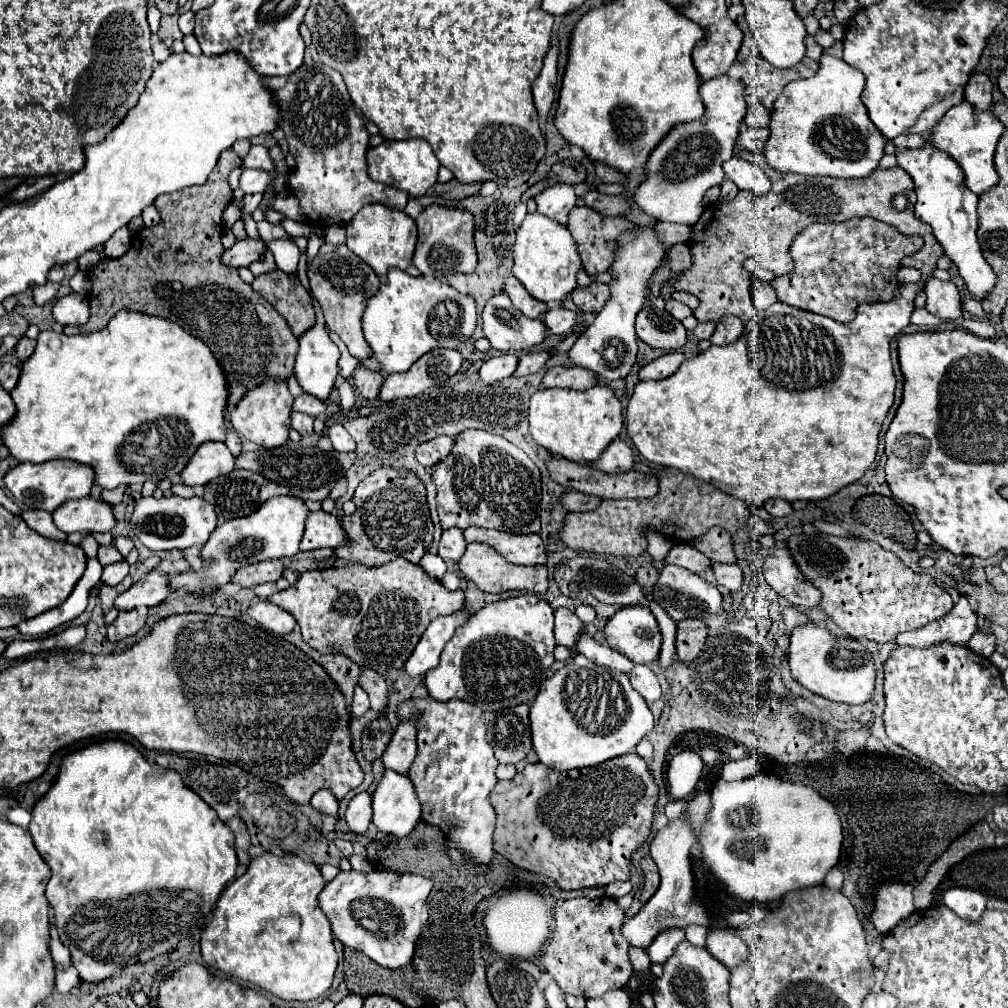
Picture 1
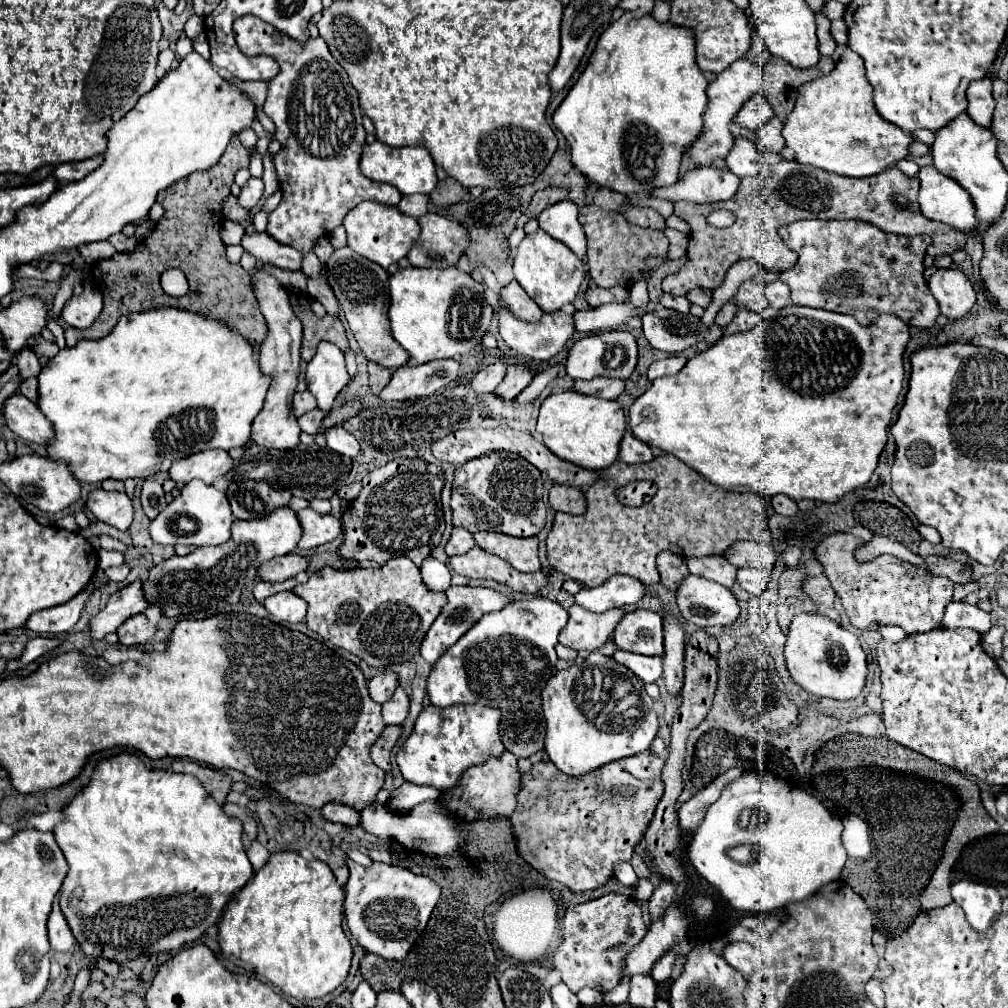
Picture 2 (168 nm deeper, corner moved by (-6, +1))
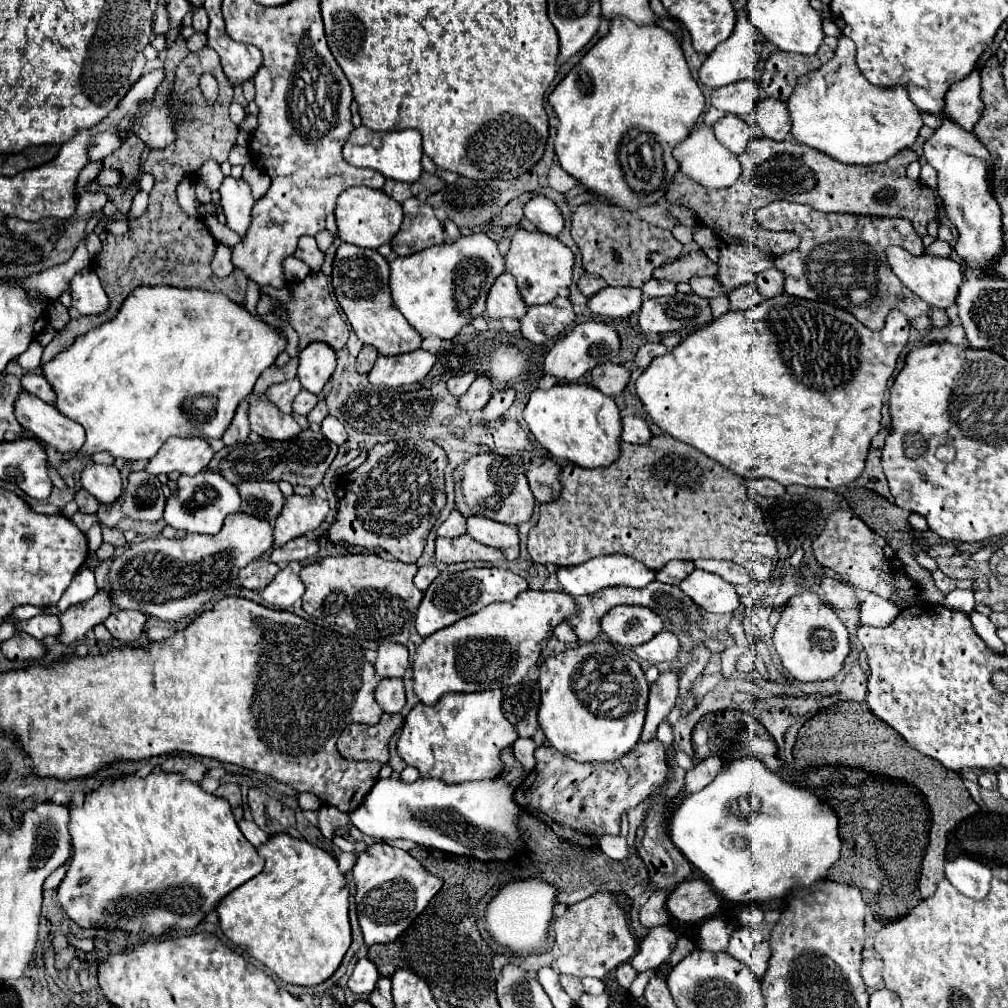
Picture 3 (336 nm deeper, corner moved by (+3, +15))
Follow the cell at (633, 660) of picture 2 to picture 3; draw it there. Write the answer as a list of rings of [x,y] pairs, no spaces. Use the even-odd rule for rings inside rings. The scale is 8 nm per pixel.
[[[663,629],[651,641],[635,647],[635,653],[653,665],[663,665],[663,663],[675,661],[679,657],[679,651],[681,651],[679,637],[667,629]]]

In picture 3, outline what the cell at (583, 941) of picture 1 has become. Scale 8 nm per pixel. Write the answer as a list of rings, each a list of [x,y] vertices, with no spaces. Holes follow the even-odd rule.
[[[595,893],[585,901],[567,907],[567,913],[553,923],[557,959],[555,967],[559,973],[575,977],[597,977],[603,979],[611,969],[627,963],[637,951],[637,939],[629,931],[627,917],[613,901],[609,893]]]

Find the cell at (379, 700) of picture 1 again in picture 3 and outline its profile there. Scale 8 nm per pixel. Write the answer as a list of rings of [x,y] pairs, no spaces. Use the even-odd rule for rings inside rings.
[[[381,679],[375,691],[375,699],[385,713],[401,713],[405,707],[405,689],[401,679]]]

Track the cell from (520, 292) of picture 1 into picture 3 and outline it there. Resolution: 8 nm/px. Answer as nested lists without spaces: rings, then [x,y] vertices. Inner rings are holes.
[[[505,271],[503,275],[499,275],[493,287],[489,289],[485,313],[491,319],[503,319],[503,317],[521,319],[527,313],[527,307],[523,305],[523,299],[519,297],[519,291],[511,273]]]

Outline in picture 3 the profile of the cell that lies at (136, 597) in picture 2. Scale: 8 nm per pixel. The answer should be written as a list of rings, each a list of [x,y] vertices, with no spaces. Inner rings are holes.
[[[99,591],[93,599],[69,607],[65,613],[59,613],[59,619],[63,617],[63,633],[59,633],[57,639],[65,645],[81,641],[89,629],[111,615],[111,605],[113,603],[109,593]]]

